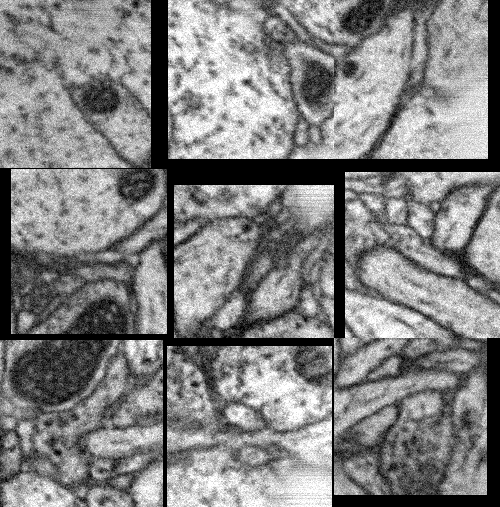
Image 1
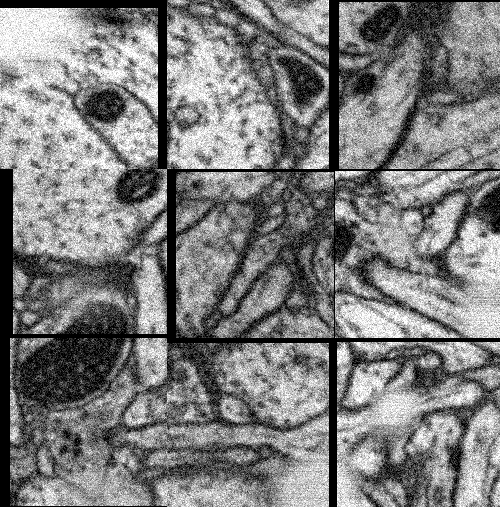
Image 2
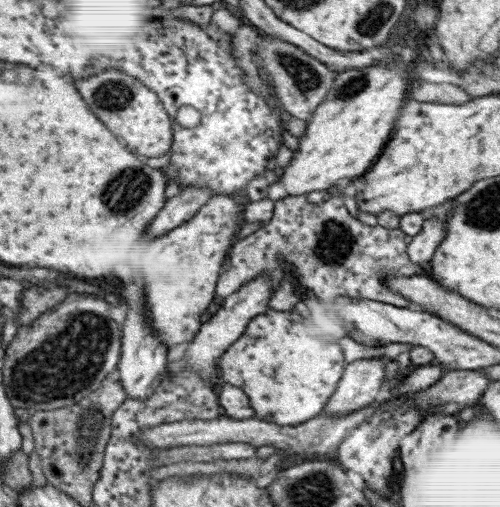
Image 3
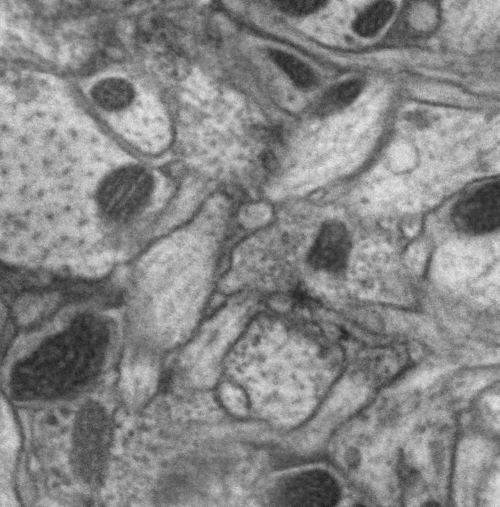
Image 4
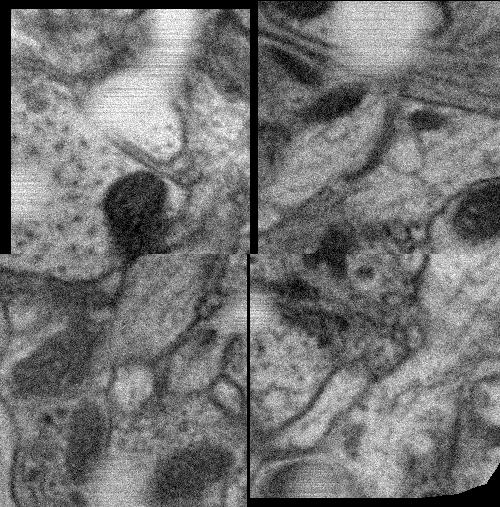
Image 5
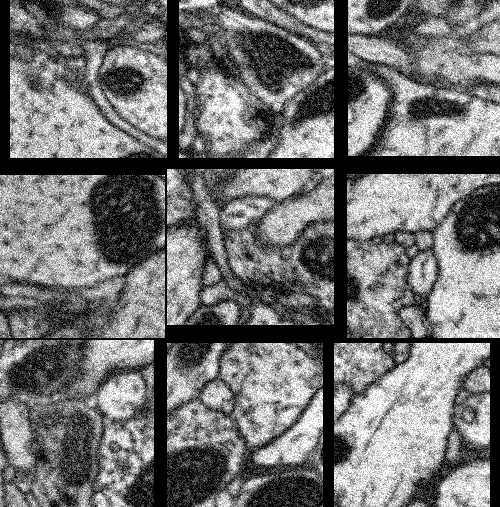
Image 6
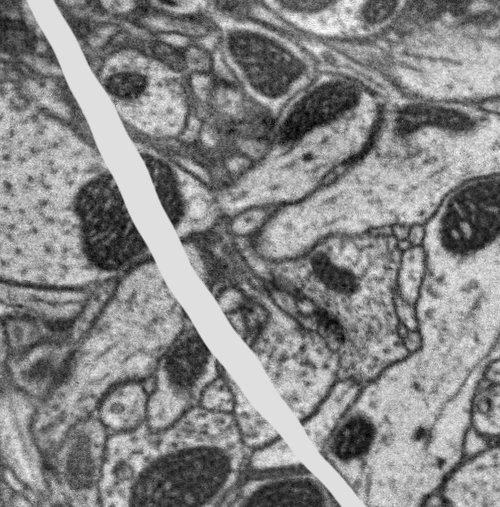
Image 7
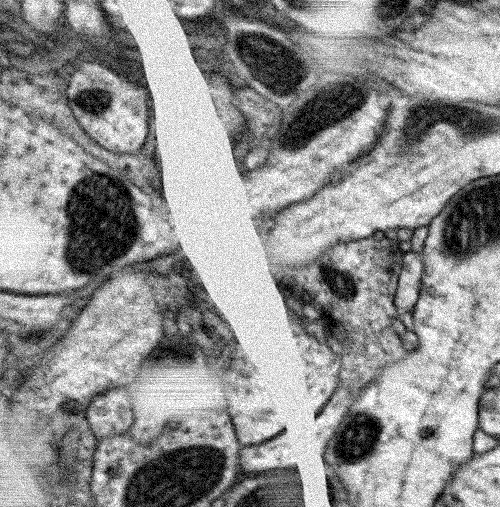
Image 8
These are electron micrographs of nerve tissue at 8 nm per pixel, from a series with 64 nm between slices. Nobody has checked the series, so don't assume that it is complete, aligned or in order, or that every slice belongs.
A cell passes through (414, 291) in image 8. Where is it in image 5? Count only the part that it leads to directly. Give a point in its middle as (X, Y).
(411, 254)

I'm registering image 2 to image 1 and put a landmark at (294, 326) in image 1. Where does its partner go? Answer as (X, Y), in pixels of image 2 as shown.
(296, 314)

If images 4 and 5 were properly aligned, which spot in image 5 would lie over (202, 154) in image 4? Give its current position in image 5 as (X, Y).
(212, 162)

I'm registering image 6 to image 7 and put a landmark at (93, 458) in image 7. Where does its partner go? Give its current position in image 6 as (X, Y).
(89, 454)

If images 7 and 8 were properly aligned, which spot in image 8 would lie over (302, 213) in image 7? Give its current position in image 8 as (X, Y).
(310, 214)

